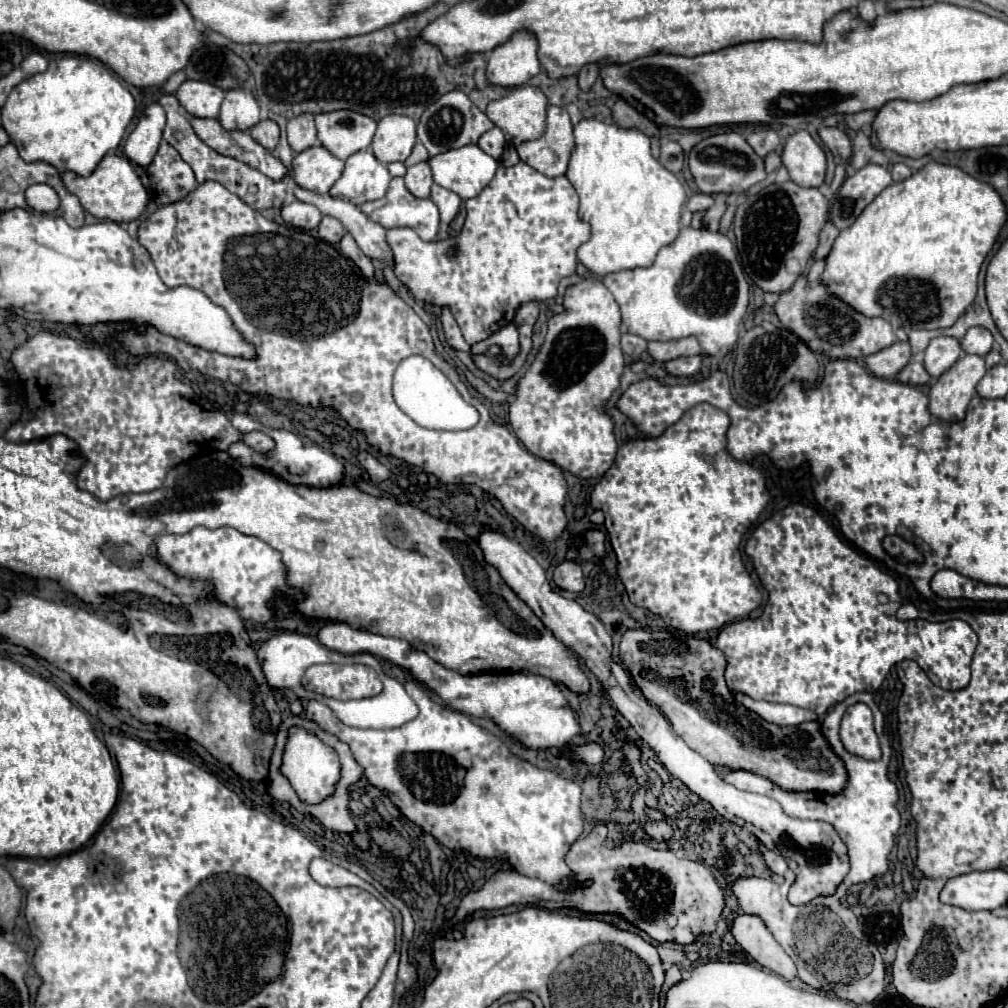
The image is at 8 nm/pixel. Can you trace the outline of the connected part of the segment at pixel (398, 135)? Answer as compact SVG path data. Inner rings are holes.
M385 116L377 122L377 132L371 142L375 158L383 164L405 162L415 146L415 122L409 116Z

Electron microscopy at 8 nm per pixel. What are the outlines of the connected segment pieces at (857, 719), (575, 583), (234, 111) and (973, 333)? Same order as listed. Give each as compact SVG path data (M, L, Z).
M855 704L847 710L839 735L847 752L863 756L867 760L879 760L881 748L878 736L873 730L873 713L865 704Z
M565 560L561 564L557 564L553 568L553 582L557 588L561 590L575 592L583 592L585 590L585 580L583 580L583 570L579 562L571 562Z
M245 88L231 90L225 94L225 100L221 104L219 122L225 130L249 130L259 122L259 104L253 98L253 94Z
M969 328L967 334L961 338L961 348L967 354L985 356L993 346L993 336L987 328Z

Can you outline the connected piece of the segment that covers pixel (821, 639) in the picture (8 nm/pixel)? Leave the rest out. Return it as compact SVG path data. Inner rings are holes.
M791 504L773 514L753 530L745 552L769 590L769 600L757 620L727 624L715 640L715 648L727 658L725 680L733 692L743 692L753 700L793 704L825 716L831 706L847 696L877 690L887 672L905 658L915 660L929 680L943 690L963 690L969 684L969 664L977 646L977 634L971 626L963 620L897 620L895 612L901 606L901 596L895 578L841 540L813 508ZM879 594L885 594L887 602L879 602Z

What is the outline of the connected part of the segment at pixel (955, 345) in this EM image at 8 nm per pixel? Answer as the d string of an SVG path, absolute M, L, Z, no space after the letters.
M939 336L939 338L931 340L931 344L925 350L925 370L935 380L947 368L951 368L951 364L955 364L955 360L959 360L961 352L963 350L959 348L959 340L957 338Z

